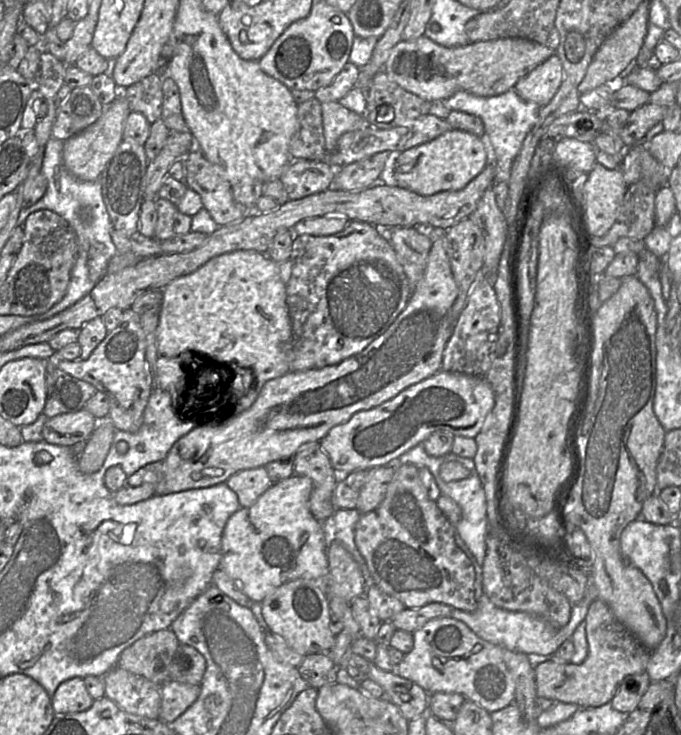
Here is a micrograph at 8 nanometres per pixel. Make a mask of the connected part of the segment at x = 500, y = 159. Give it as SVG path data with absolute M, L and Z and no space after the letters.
M514 88L496 96L475 96L458 91L441 102L450 111L457 110L481 118L485 131L481 139L487 151L488 164L495 165L496 181L509 182L512 164L534 127L541 107L522 99Z

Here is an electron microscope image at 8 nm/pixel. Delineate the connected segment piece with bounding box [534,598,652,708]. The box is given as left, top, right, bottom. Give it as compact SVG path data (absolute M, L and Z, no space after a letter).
M597 598L589 605L585 623L588 655L581 664L557 663L550 657L536 661L534 673L537 697L576 704L581 708L598 707L611 702L627 676L645 671L652 651L645 648L618 621L604 601Z

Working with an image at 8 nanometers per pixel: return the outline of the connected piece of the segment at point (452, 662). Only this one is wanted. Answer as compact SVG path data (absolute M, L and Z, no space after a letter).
M442 617L428 621L412 633L413 649L393 672L411 680L427 693L458 693L487 710L501 710L514 703L517 669L529 655L513 652L477 636L465 623Z

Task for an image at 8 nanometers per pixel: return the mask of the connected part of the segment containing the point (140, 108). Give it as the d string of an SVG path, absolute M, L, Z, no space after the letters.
M152 73L125 89L119 89L130 111L143 114L150 124L162 115L162 79L161 73Z

